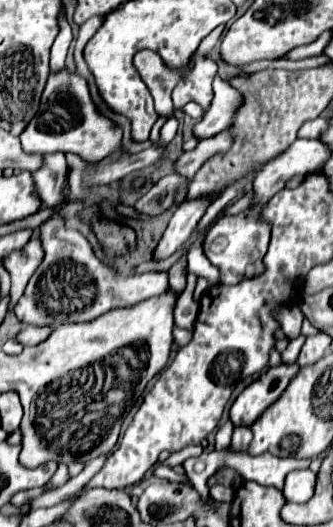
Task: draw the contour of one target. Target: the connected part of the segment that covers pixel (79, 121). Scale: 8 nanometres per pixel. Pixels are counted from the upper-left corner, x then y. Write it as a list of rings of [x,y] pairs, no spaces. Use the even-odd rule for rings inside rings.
[[[64,67],[48,75],[38,115],[20,135],[20,143],[26,153],[74,153],[86,163],[98,163],[122,147],[122,129],[98,111],[86,79]]]

